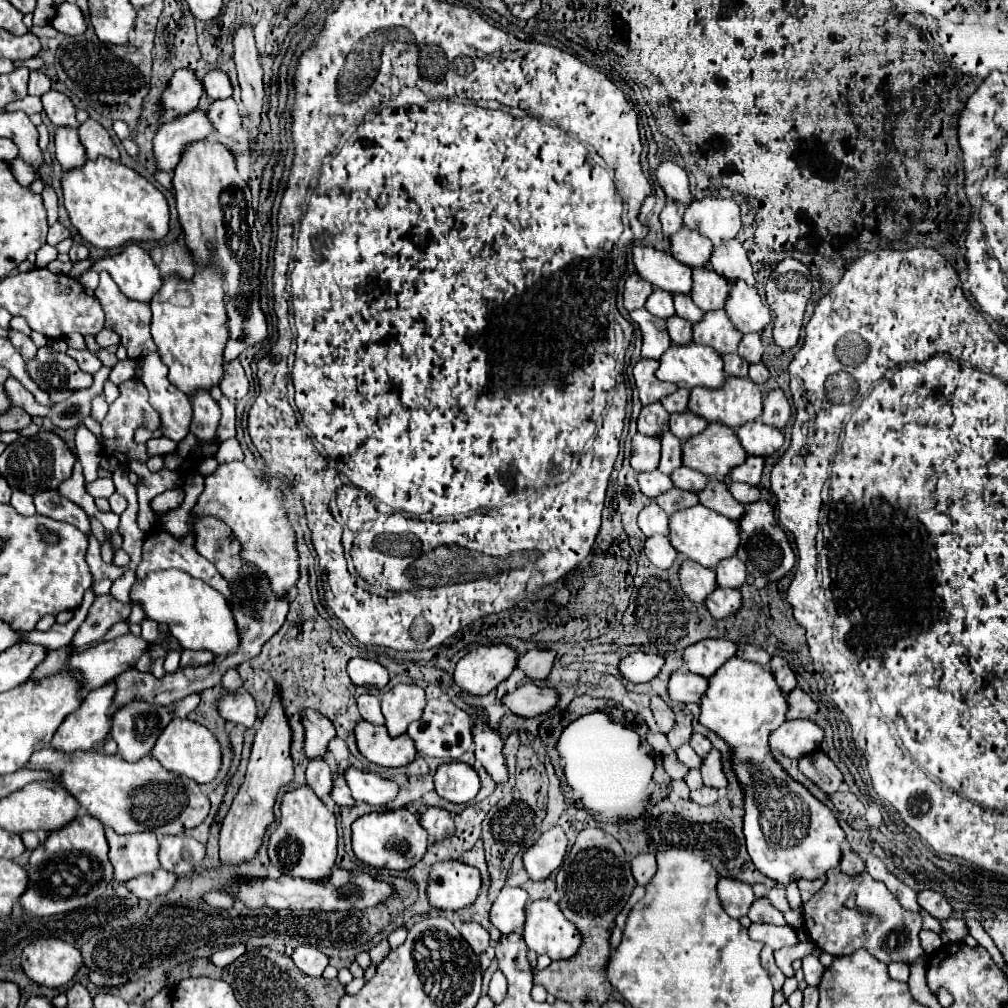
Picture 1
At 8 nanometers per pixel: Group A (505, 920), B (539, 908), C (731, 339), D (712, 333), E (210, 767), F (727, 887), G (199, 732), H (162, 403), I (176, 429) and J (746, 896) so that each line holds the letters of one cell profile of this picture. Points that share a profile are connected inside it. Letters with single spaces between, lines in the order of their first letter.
A
B
C D
E G
F J
H I

